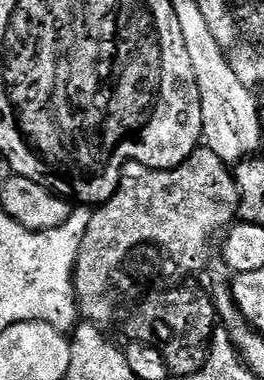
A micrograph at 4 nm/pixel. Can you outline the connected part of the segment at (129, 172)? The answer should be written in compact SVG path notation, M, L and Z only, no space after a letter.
M206 146L196 148L191 159L176 168L147 168L143 164L128 164L123 169L119 189L113 198L92 211L89 230L75 263L75 297L82 319L98 326L114 322L115 311L123 302L126 292L135 288L127 273L134 256L139 260L151 259L159 264L160 270L167 276L191 276L201 271L207 264L207 243L215 235L218 237L238 214L239 188L232 169Z

